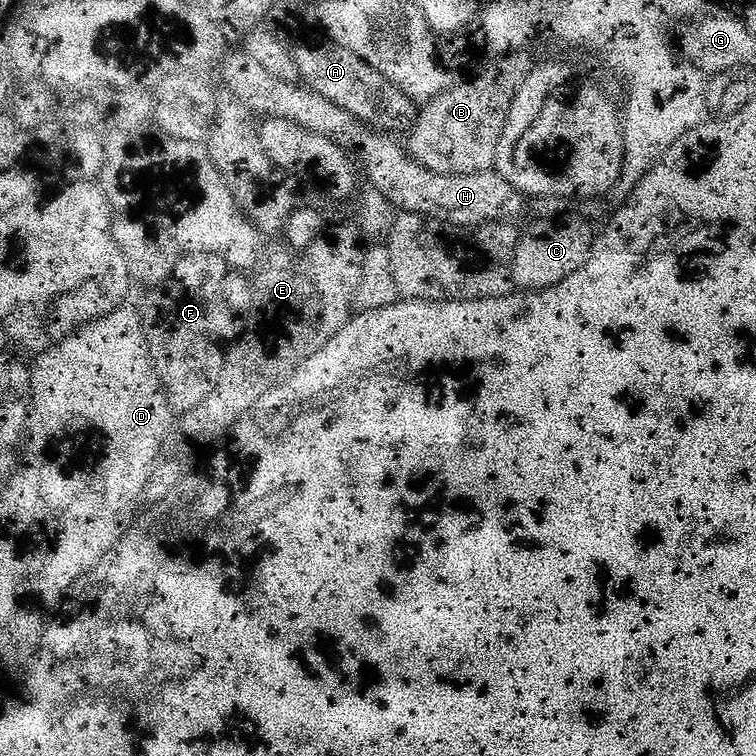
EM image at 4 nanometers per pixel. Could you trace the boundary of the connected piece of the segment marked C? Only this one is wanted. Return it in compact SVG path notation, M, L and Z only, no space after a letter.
M565 214L554 220L536 220L533 228L521 235L518 250L514 250L512 255L513 285L520 290L545 288L554 286L554 282L562 282L566 274L574 274L574 270L578 270L592 252L594 228L588 224L591 223L579 214Z

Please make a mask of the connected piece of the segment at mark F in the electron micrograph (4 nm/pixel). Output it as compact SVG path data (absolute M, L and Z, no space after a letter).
M185 252L174 266L170 278L147 293L144 304L139 305L140 321L144 327L144 337L148 353L160 379L160 385L168 399L173 413L194 410L198 402L203 402L206 394L214 390L218 374L222 374L224 353L235 341L249 311L252 294L250 280L243 271L232 268L218 254Z

